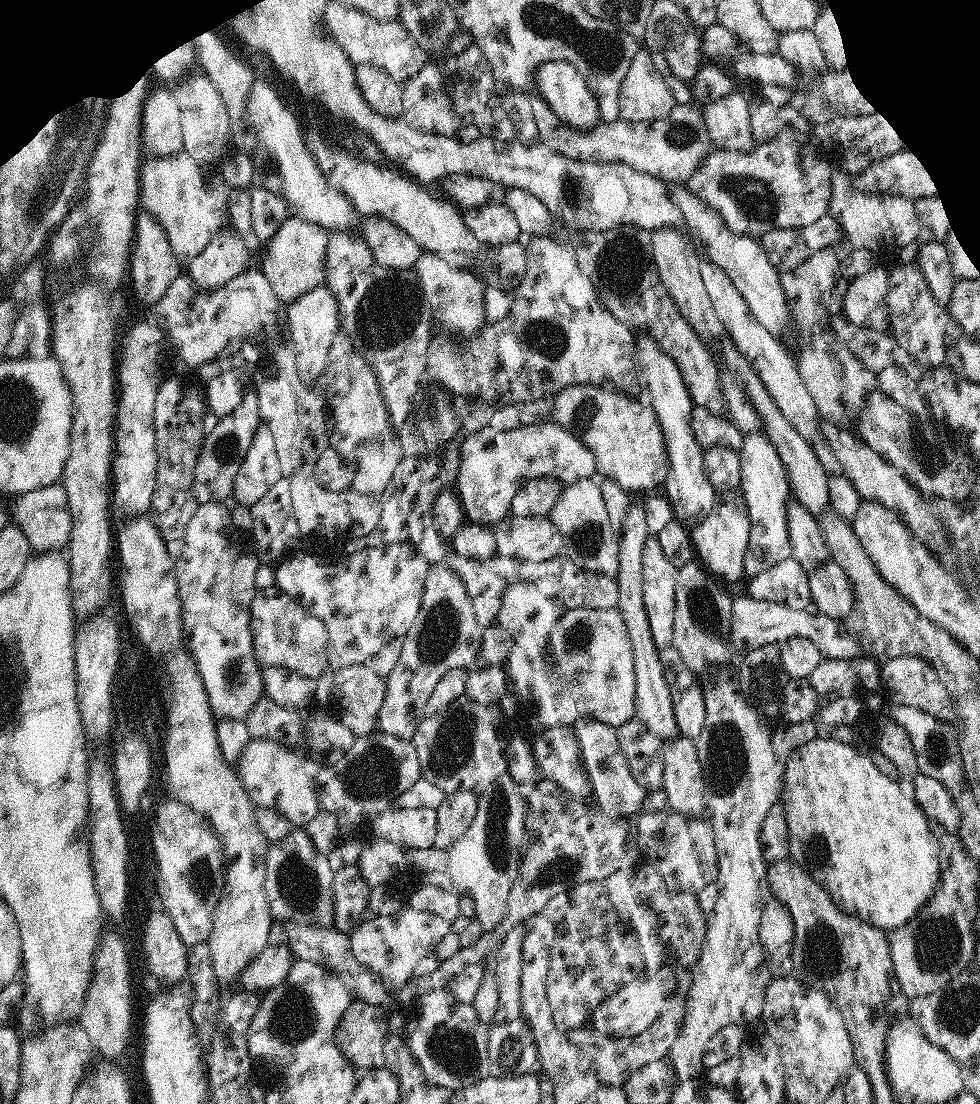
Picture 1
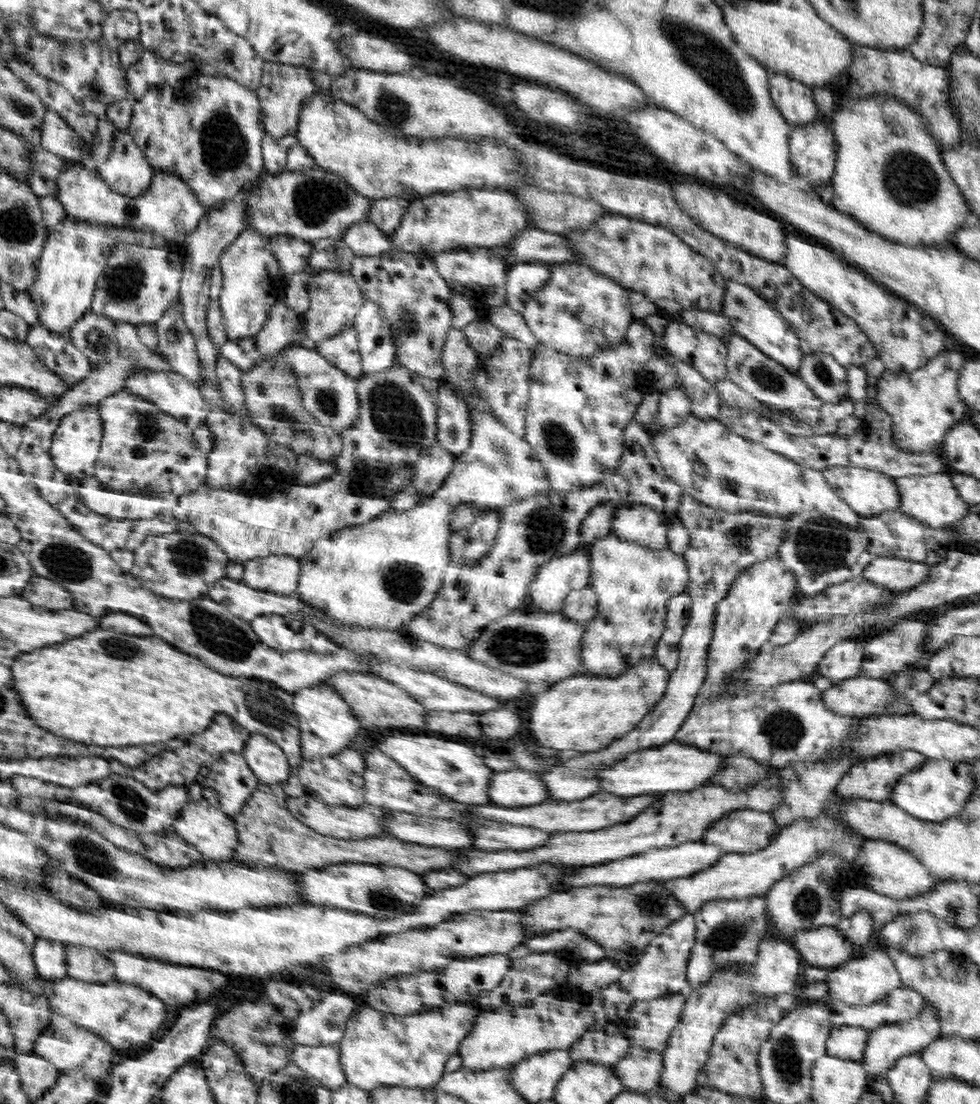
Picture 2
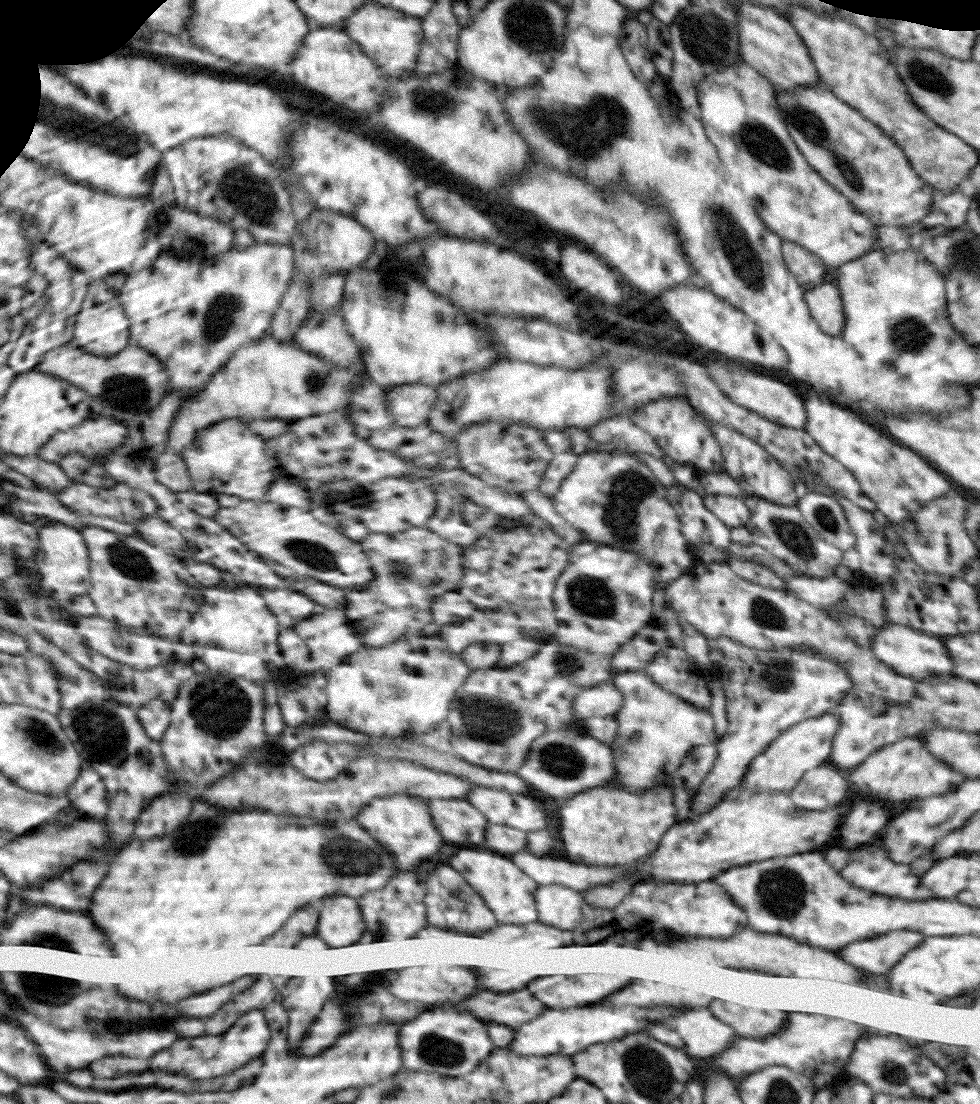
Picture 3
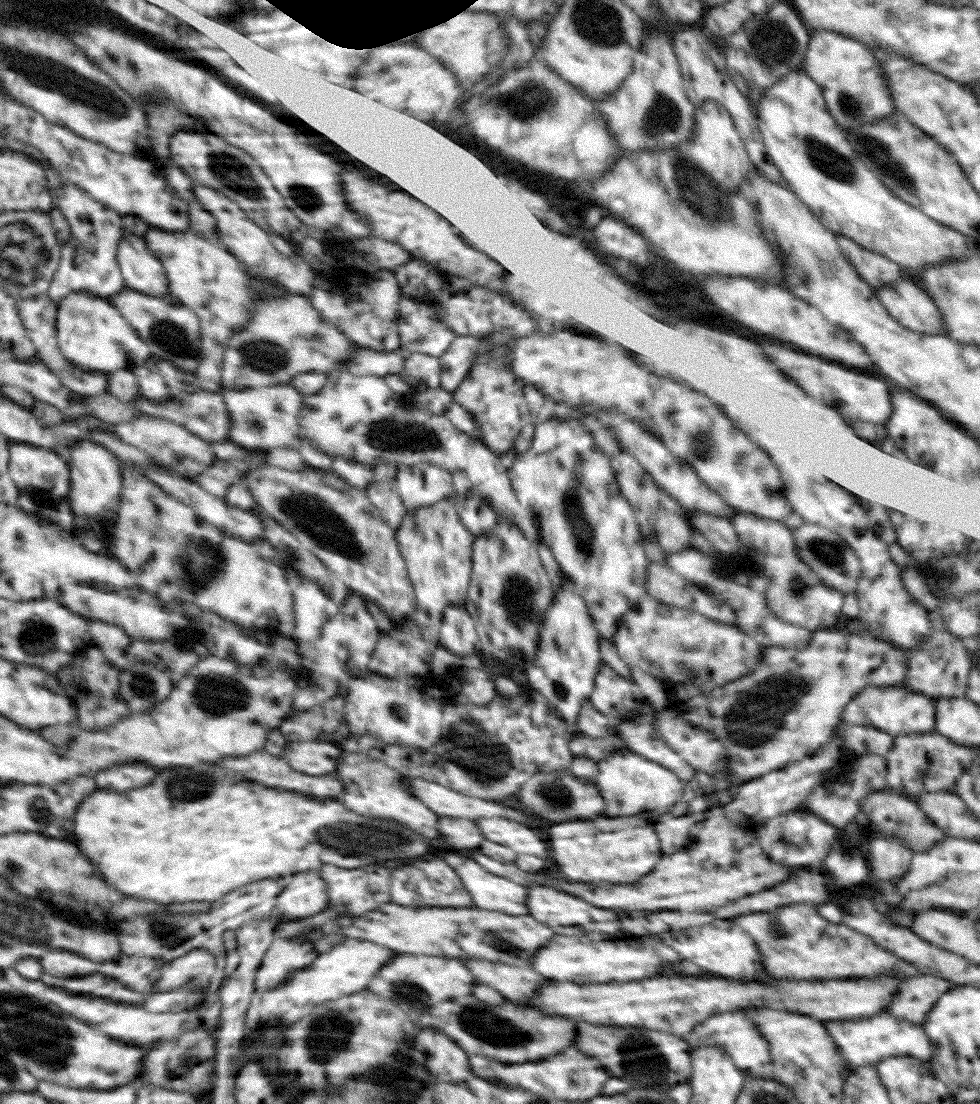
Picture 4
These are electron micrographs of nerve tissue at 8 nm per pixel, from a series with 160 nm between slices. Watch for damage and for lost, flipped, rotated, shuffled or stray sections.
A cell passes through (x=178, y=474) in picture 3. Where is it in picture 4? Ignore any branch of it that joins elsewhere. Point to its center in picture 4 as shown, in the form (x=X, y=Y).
(x=205, y=416)

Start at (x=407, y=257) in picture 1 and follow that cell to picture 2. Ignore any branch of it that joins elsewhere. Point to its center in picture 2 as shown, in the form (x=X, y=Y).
(x=898, y=574)

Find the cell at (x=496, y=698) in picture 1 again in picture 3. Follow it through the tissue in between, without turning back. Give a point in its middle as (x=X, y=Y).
(x=452, y=610)

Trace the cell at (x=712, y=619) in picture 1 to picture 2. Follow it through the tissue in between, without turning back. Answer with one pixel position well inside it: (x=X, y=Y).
(x=377, y=703)

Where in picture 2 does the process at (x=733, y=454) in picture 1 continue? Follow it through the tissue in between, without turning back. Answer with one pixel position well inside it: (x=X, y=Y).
(x=516, y=788)

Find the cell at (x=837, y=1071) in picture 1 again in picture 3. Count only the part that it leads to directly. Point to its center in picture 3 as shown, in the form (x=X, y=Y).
(x=36, y=749)

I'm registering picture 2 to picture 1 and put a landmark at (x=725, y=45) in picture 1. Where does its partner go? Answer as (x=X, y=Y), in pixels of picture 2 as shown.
(x=873, y=976)

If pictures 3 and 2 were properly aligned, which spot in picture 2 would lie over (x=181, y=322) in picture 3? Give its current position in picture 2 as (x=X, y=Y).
(x=189, y=153)

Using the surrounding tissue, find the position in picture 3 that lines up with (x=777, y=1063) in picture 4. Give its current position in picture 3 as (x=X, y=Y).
(x=772, y=1058)

